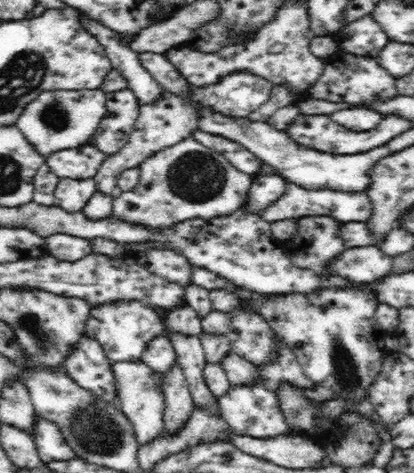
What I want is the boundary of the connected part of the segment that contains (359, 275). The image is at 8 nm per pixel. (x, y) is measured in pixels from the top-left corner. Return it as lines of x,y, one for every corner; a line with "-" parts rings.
378,246
345,249
329,262
330,268
350,282
371,283
389,274
393,257
387,256

